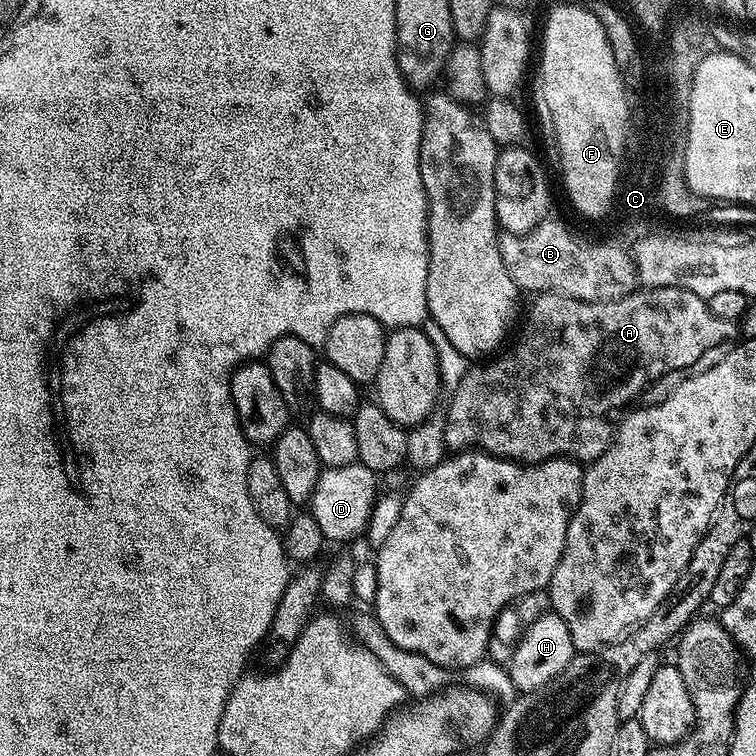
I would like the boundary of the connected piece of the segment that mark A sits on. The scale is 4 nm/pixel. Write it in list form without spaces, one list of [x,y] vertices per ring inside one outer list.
[[[644,288],[617,300],[602,302],[575,300],[557,292],[542,292],[533,300],[536,301],[528,308],[528,317],[524,320],[524,333],[521,334],[520,341],[505,356],[497,355],[487,362],[477,363],[480,364],[477,368],[476,365],[469,367],[462,380],[451,389],[452,401],[448,404],[448,417],[444,416],[442,420],[445,428],[445,446],[448,450],[479,450],[521,464],[541,464],[543,460],[557,458],[567,458],[577,462],[597,460],[612,445],[612,438],[618,427],[617,417],[612,417],[612,412],[618,411],[619,408],[627,409],[629,407],[627,404],[631,400],[638,399],[651,384],[656,384],[659,380],[664,380],[665,389],[671,390],[678,387],[686,378],[702,374],[710,370],[710,366],[718,366],[718,362],[722,362],[726,354],[730,354],[730,350],[736,348],[742,336],[737,321],[717,318],[714,314],[710,314],[707,299],[685,288]]]

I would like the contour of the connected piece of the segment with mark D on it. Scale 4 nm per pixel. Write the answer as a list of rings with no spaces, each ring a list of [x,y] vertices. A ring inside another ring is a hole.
[[[359,462],[350,466],[324,468],[321,471],[318,486],[314,486],[314,494],[310,501],[310,515],[314,522],[318,522],[325,541],[352,540],[355,536],[365,535],[368,519],[378,495],[376,480],[377,473],[371,472],[365,464]]]

